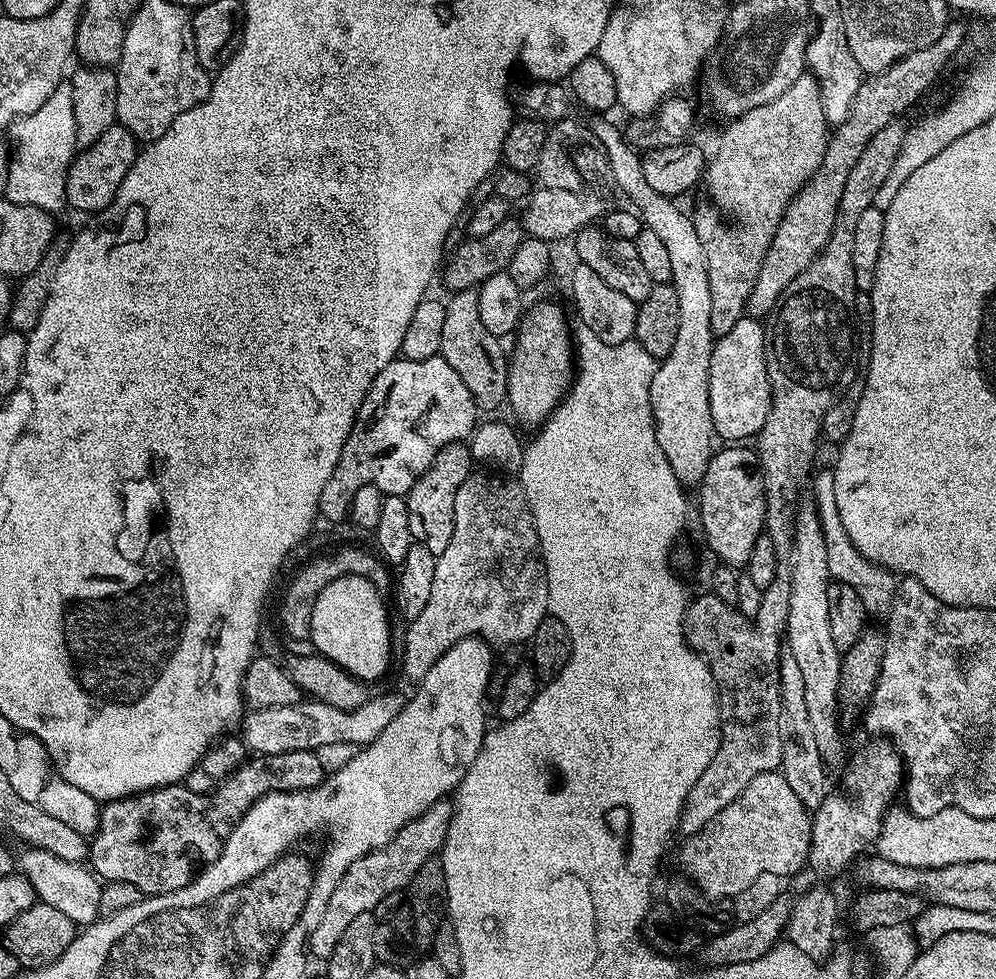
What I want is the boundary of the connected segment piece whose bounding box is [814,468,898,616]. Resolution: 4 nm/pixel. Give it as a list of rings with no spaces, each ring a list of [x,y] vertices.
[[[825,468],[814,478],[814,507],[819,514],[819,522],[823,528],[823,538],[826,539],[826,560],[829,577],[832,580],[845,582],[853,587],[861,599],[863,608],[869,615],[887,615],[893,598],[896,595],[897,577],[878,564],[868,560],[850,540],[842,518],[838,515],[837,498],[834,495],[834,478],[831,469]]]

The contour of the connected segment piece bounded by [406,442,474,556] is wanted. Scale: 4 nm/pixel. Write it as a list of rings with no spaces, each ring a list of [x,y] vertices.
[[[467,443],[448,444],[441,448],[434,462],[408,491],[406,499],[410,510],[410,534],[413,541],[426,546],[430,554],[440,556],[442,550],[450,546],[450,537],[454,535],[454,498],[458,494],[458,486],[462,486],[462,482],[473,475],[472,467],[472,450]]]

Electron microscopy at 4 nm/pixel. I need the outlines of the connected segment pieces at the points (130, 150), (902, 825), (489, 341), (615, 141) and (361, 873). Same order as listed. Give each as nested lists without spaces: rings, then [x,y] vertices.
[[[115,122],[110,125],[96,142],[88,147],[81,147],[72,157],[72,165],[68,168],[66,178],[66,201],[73,204],[80,212],[95,214],[118,194],[118,186],[122,186],[122,178],[130,170],[130,166],[136,161],[138,141],[130,134],[130,130],[123,128]]]
[[[896,806],[885,816],[880,825],[880,836],[874,845],[875,851],[890,862],[898,862],[898,866],[911,868],[936,868],[936,860],[944,860],[944,854],[950,854],[952,846],[960,846],[964,842],[976,842],[976,828],[972,828],[974,814],[966,814],[966,810],[947,808],[938,810],[930,818],[915,816],[913,812]]]
[[[467,288],[461,292],[451,293],[444,305],[446,319],[442,326],[442,346],[440,355],[450,366],[462,382],[466,382],[466,390],[474,398],[477,409],[484,414],[492,414],[495,408],[504,408],[508,398],[508,361],[506,348],[502,345],[501,337],[490,334],[478,311],[478,291]]]
[[[600,118],[594,127],[594,139],[609,157],[614,158],[614,180],[624,184],[624,192],[634,204],[641,223],[654,231],[669,252],[671,280],[678,301],[678,333],[670,354],[657,365],[650,386],[658,446],[666,454],[674,474],[685,486],[699,485],[714,451],[713,420],[709,406],[709,362],[715,336],[710,326],[711,295],[709,274],[702,254],[693,217],[682,212],[671,197],[658,194],[646,182],[641,153],[630,147],[627,139],[608,121]]]
[[[451,799],[440,800],[437,804],[432,804],[430,810],[402,826],[402,830],[394,834],[389,844],[374,848],[362,858],[358,858],[358,862],[354,862],[350,870],[346,870],[342,882],[334,886],[334,894],[330,894],[330,902],[326,902],[322,922],[318,922],[318,926],[310,934],[307,951],[311,955],[313,952],[320,962],[327,962],[330,954],[334,954],[334,946],[338,946],[338,938],[342,938],[342,930],[346,930],[346,926],[350,926],[350,922],[354,922],[358,914],[375,913],[377,906],[387,896],[395,892],[403,893],[414,874],[418,874],[422,862],[437,855],[444,847],[453,811],[454,804]]]

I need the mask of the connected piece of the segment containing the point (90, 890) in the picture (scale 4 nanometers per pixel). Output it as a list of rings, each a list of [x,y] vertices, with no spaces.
[[[25,847],[23,851],[18,856],[18,868],[28,879],[30,886],[34,886],[37,901],[54,906],[72,919],[76,926],[87,926],[101,919],[99,896],[102,884],[91,867],[83,863],[66,862],[41,848]]]

